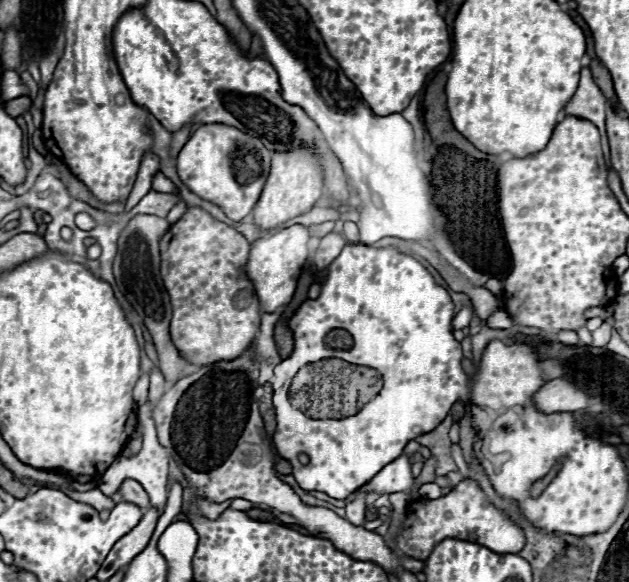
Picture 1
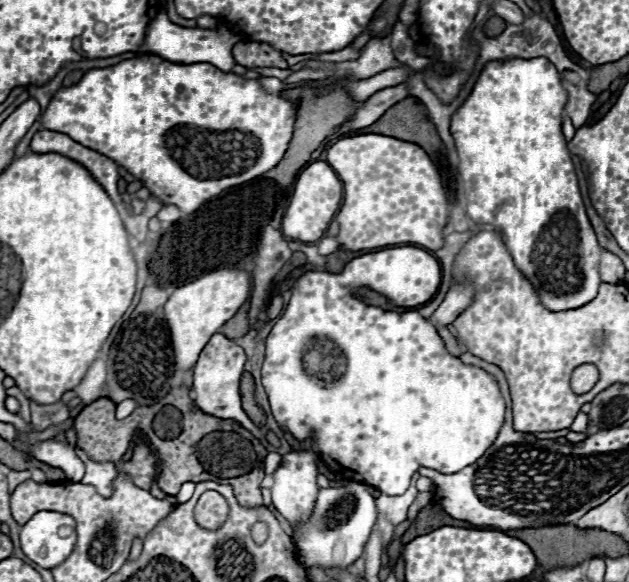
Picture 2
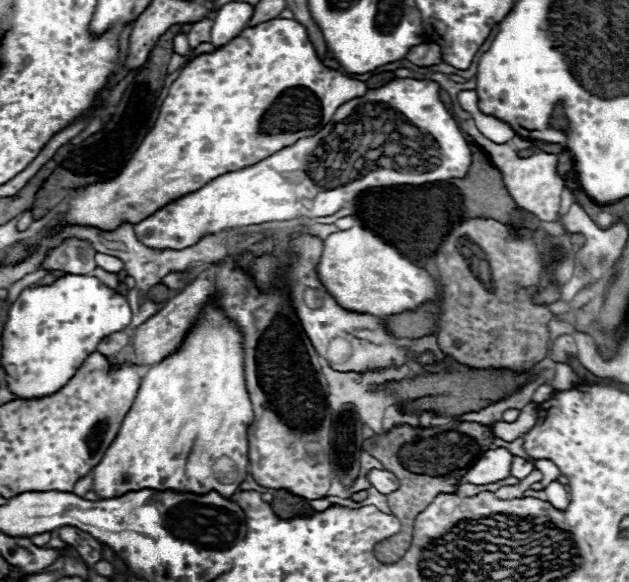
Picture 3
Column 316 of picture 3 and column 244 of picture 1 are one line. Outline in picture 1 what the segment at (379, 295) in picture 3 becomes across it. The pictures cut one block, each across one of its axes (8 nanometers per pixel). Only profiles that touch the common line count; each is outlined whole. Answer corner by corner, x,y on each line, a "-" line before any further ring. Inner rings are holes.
302,224
282,228
274,234
262,236
250,244
250,256
244,266
248,280
254,284
254,292
264,306
264,312
274,312
276,308
288,304
296,290
298,274
308,258
308,230

